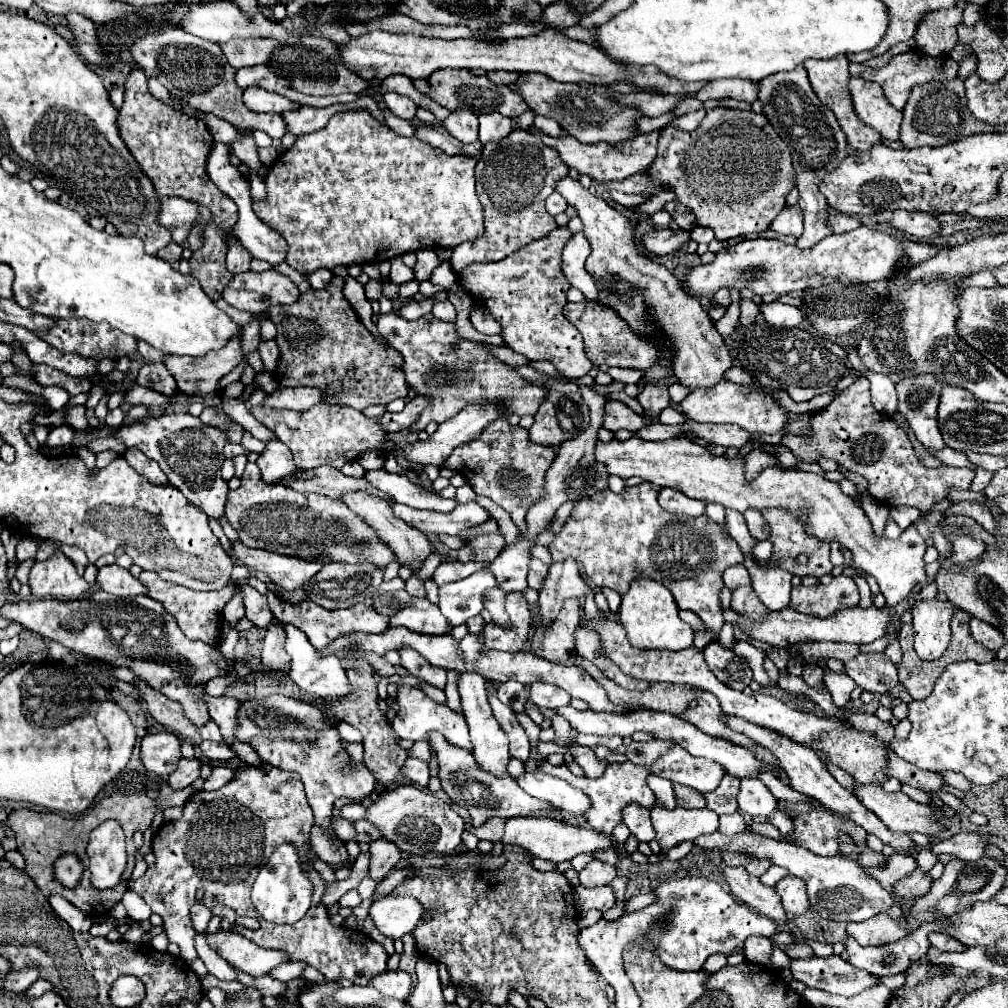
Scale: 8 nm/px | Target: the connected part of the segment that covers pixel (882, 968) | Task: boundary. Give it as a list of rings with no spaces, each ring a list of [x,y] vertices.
[[[930,923],[922,925],[922,929],[912,931],[895,943],[884,945],[882,949],[874,946],[862,947],[856,941],[846,941],[846,951],[850,955],[850,963],[858,969],[864,969],[872,975],[896,975],[906,971],[914,961],[918,961],[930,949],[928,935],[936,931],[944,931],[950,923]]]

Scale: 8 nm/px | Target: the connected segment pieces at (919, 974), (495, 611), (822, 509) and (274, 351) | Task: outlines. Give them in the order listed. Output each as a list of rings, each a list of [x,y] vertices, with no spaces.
[[[914,963],[914,965],[910,967],[908,981],[906,981],[906,985],[904,985],[904,987],[912,987],[912,989],[914,989],[914,985],[918,985],[918,981],[922,981],[922,977],[926,977],[926,973],[928,973],[930,969],[934,969],[934,965],[932,965],[932,963],[930,963],[930,965]]]
[[[498,587],[488,589],[486,597],[484,597],[484,609],[490,613],[492,621],[498,623],[500,627],[504,627],[504,597],[506,597],[506,593]]]
[[[632,435],[626,441],[598,441],[596,457],[600,463],[606,463],[608,473],[614,473],[622,479],[642,477],[644,481],[650,481],[656,487],[672,487],[688,497],[702,499],[708,503],[720,503],[740,513],[748,509],[766,511],[778,507],[796,515],[798,521],[806,527],[808,535],[824,543],[838,543],[840,547],[852,553],[852,567],[864,571],[866,575],[872,575],[878,581],[890,613],[894,613],[892,609],[900,601],[904,601],[914,587],[924,588],[930,583],[926,577],[926,543],[922,535],[918,535],[916,529],[908,527],[898,539],[876,537],[870,519],[866,517],[862,507],[852,497],[844,495],[838,483],[826,481],[822,475],[806,473],[800,469],[784,469],[776,463],[760,471],[754,481],[746,481],[746,455],[736,453],[732,459],[726,455],[712,455],[704,445],[698,445],[686,437],[644,441]]]
[[[270,339],[270,341],[260,343],[258,353],[260,353],[262,361],[264,361],[264,369],[266,369],[268,373],[274,373],[274,371],[276,371],[276,367],[278,367],[278,359],[280,359],[280,351],[278,351],[276,341],[274,341],[274,339]]]

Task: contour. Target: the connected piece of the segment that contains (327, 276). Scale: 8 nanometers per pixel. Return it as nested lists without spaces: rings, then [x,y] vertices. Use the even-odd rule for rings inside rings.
[[[318,269],[318,271],[310,273],[310,275],[306,275],[306,279],[308,279],[308,283],[310,283],[314,289],[322,289],[322,287],[332,279],[332,271],[328,271],[328,269]]]

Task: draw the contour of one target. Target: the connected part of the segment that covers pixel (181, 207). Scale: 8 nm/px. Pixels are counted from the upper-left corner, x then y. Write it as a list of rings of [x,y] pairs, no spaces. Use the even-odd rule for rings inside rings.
[[[168,197],[161,202],[158,211],[158,222],[168,225],[168,229],[176,227],[176,243],[182,245],[188,239],[188,233],[196,227],[198,205],[186,201],[182,197]]]

